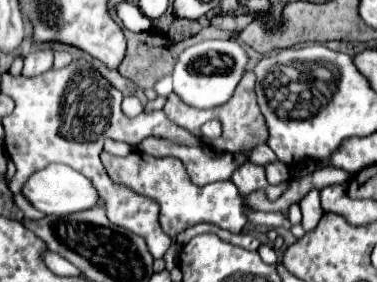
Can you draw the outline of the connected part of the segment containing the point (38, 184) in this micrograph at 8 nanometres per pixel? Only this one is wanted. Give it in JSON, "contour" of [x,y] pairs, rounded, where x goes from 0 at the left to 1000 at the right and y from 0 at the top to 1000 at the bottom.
{"contour":[[[135,582],[93,610],[66,645],[61,688],[98,745],[109,745],[114,759],[135,759],[135,766],[178,766],[194,752],[241,745],[247,730],[257,730],[257,709],[263,709],[263,681],[252,674],[252,660],[220,617],[199,610],[194,596],[178,596],[172,582]]]}

